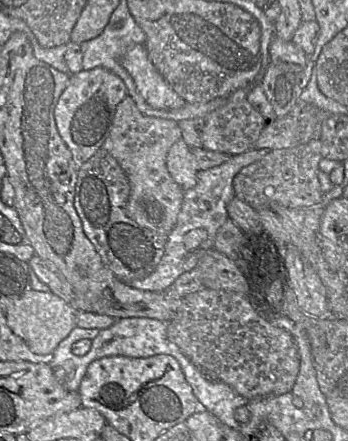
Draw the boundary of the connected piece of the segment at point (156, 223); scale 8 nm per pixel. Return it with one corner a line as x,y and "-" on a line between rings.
127,96
116,109
112,129
104,144
104,150
117,161
129,180
129,216
140,226
154,231
159,236
169,236
175,228
184,199
185,192
173,180
166,165
168,151
174,143
181,140
181,135
179,122
147,116
139,110
134,99

